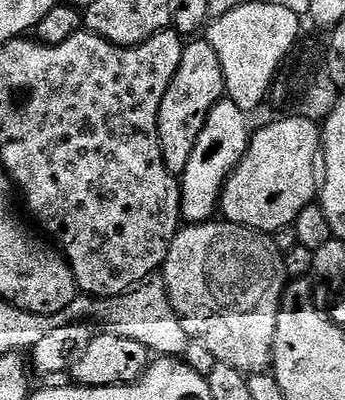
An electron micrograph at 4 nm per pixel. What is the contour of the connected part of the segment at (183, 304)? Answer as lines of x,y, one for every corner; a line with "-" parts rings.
210,220
196,224
182,225
178,229
175,240
167,252
167,260
163,267
163,281
167,296
171,300
171,308
175,308
175,312
183,324
183,332
187,332
189,339
194,338
195,340
200,340
216,356
218,362
231,364
231,368
239,368
246,376
260,374
270,369
273,361
273,345
275,344
275,324
279,320
281,297
287,285
284,257
278,246
273,243
270,235
262,234
260,230
252,230
246,226
240,226
234,222
224,220

